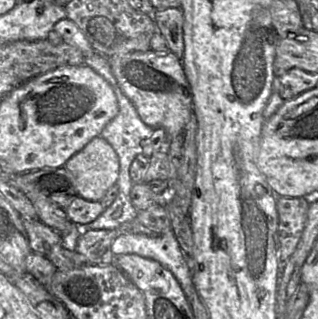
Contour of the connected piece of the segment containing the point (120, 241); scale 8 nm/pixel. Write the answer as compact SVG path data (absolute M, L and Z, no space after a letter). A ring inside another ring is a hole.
M173 230L160 236L121 235L113 241L111 249L116 257L122 254L135 254L159 262L176 277L189 303L190 299L197 295L192 282L189 258L181 250Z

